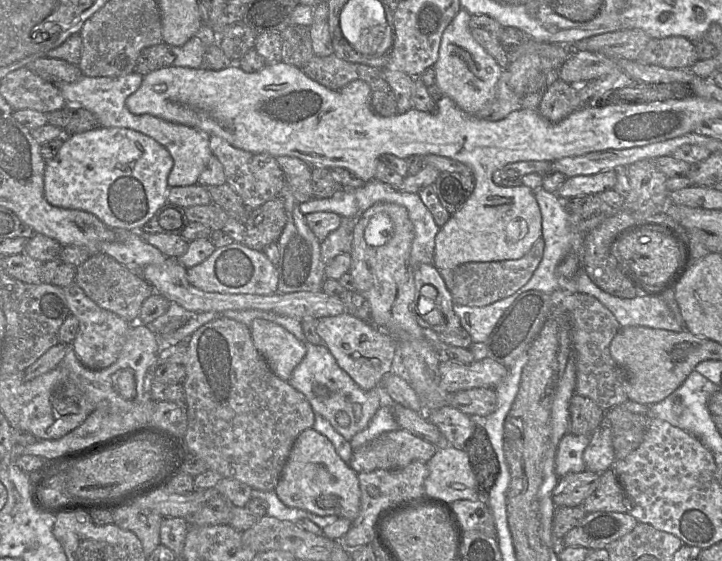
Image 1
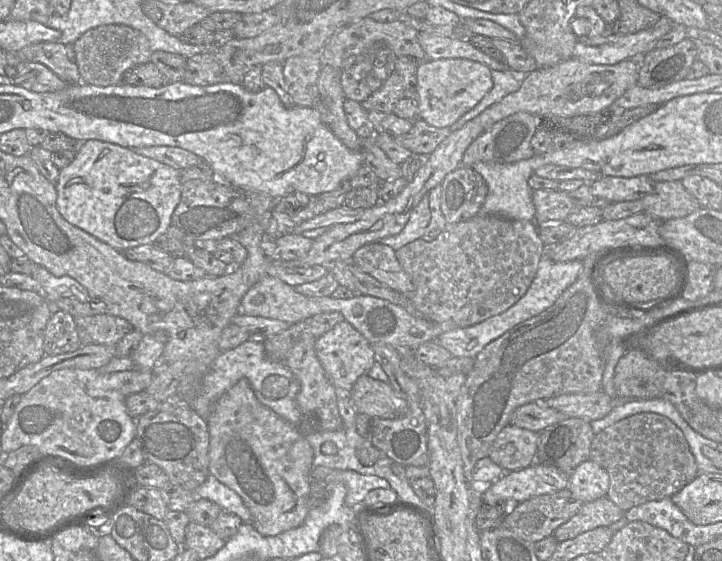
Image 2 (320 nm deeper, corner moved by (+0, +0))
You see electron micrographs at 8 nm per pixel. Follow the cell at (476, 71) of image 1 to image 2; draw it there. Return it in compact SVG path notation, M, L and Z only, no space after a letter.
M464 58L421 61L417 70L418 118L437 128L450 127L474 108L493 85L491 69L482 63Z

